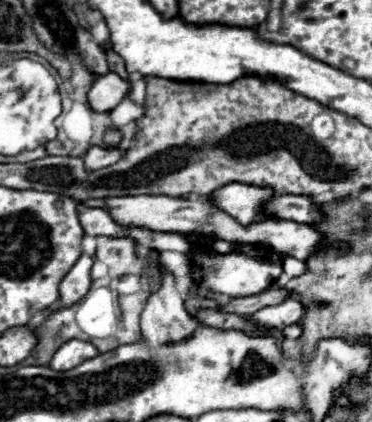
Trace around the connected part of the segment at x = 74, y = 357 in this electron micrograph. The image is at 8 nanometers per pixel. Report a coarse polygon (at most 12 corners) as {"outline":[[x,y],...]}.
{"outline":[[70,340],[54,354],[50,368],[64,372],[94,358],[98,350]]}

